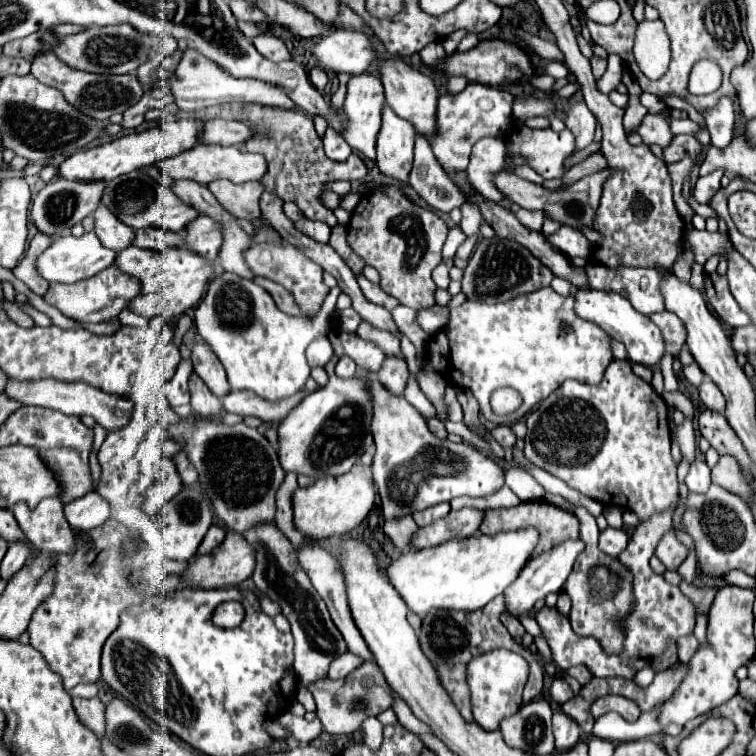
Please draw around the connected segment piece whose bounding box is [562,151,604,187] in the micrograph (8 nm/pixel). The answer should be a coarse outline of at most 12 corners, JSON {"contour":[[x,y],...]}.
{"contour":[[594,151],[564,173],[562,187],[604,169],[604,153]]}

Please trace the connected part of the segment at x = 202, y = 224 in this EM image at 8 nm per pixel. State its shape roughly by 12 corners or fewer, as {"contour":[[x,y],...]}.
{"contour":[[206,215],[186,225],[186,245],[214,261],[220,225]]}

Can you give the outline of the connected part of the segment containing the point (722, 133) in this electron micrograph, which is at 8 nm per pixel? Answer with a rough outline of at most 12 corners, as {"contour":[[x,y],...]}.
{"contour":[[722,97],[716,107],[702,111],[712,145],[732,141],[734,103]]}

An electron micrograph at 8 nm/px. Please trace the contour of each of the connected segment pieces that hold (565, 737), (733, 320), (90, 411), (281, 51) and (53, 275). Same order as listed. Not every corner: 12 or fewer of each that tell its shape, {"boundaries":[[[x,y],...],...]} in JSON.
{"boundaries":[[[554,711],[556,751],[572,749],[580,739],[578,723]],[[706,273],[706,297],[722,323],[750,325],[728,289],[726,275]],[[10,381],[6,395],[108,431],[130,421],[130,397],[86,383]],[[272,33],[252,39],[270,61],[290,59],[290,51]],[[96,233],[66,235],[38,255],[48,283],[76,283],[114,263]]]}

